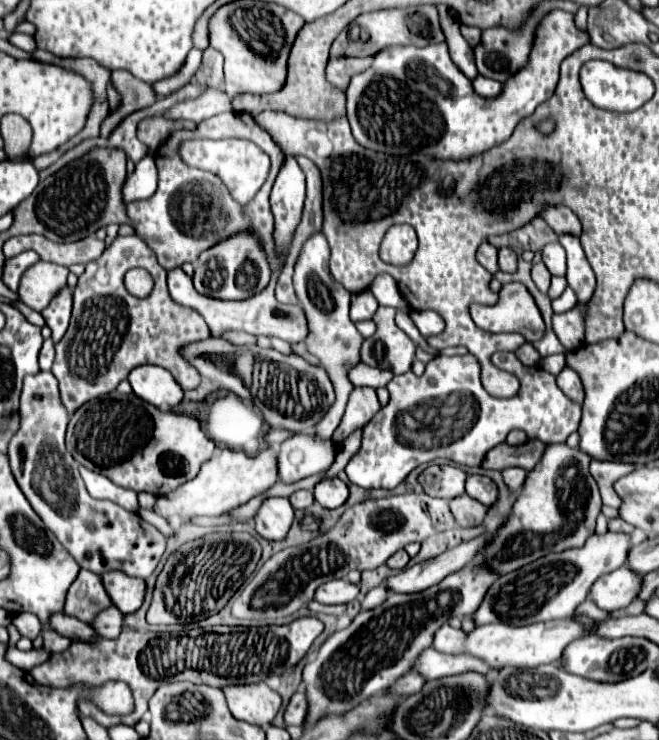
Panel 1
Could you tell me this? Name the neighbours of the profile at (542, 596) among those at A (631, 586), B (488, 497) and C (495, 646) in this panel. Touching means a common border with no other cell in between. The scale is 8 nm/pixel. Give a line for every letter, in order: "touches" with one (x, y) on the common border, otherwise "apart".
A: touches (604, 574)
B: apart
C: touches (524, 624)

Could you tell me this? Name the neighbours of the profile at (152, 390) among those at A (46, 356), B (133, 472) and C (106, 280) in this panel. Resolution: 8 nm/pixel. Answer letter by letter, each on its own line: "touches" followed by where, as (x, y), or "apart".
A: apart
B: touches (149, 402)
C: touches (162, 368)

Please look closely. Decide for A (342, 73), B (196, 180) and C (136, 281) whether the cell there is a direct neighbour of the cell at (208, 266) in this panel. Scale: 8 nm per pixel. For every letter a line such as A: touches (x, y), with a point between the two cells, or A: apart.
A: apart
B: touches (233, 234)
C: apart

